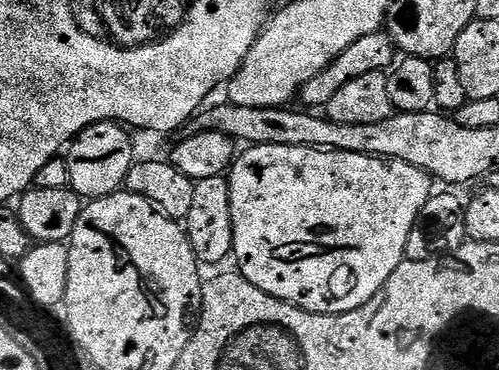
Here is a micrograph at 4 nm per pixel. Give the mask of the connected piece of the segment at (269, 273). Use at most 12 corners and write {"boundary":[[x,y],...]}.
{"boundary":[[253,144],[233,261],[313,314],[406,257],[432,179],[395,158]]}

